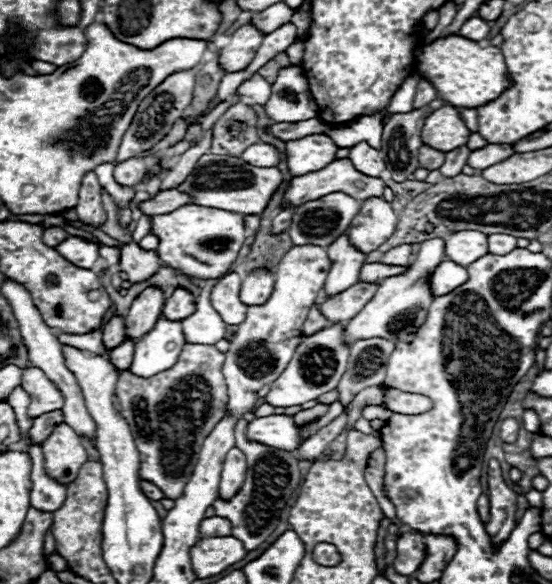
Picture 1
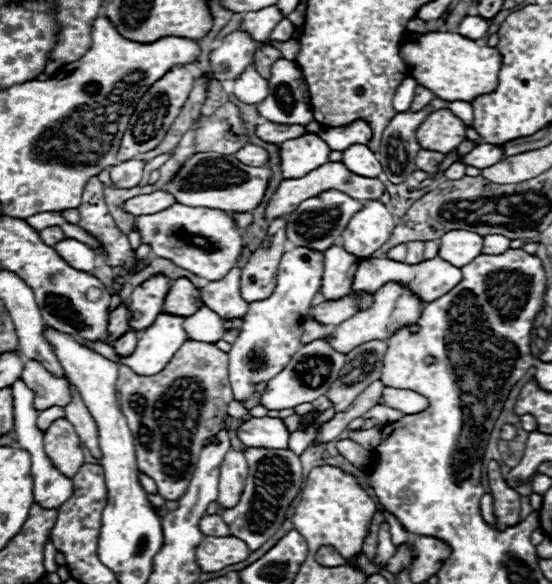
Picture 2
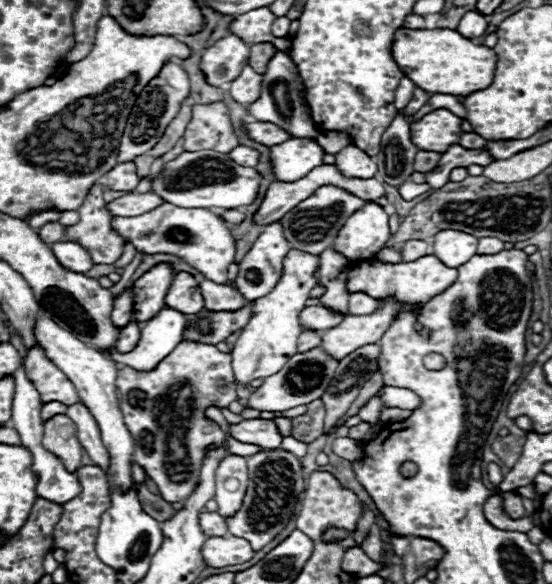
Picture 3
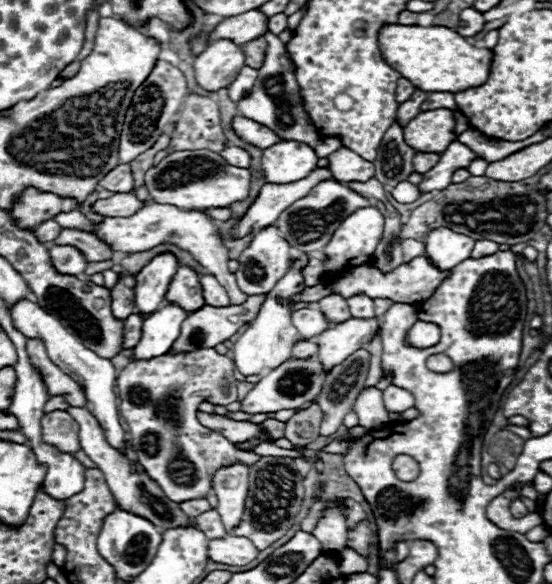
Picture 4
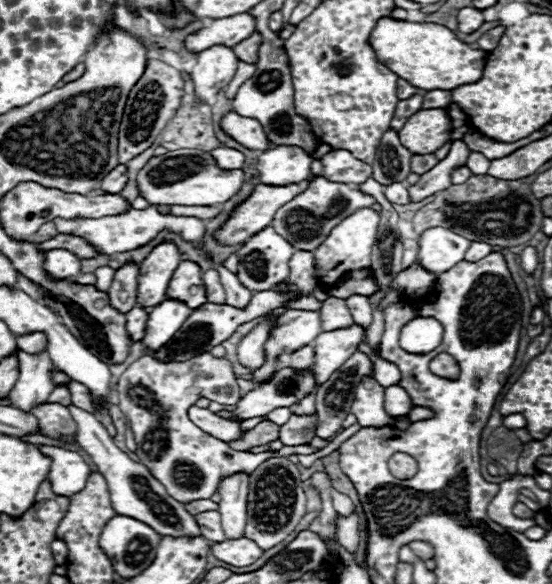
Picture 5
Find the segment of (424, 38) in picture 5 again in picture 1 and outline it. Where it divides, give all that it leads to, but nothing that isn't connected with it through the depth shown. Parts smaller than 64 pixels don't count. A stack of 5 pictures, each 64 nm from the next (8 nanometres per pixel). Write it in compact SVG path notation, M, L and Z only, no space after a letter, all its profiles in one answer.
M448 36L438 38L434 44L424 44L414 52L416 68L422 76L430 78L438 94L444 102L454 104L456 108L478 108L502 96L502 92L514 84L508 78L506 62L502 50L496 46L482 48L478 42L462 38L462 36Z

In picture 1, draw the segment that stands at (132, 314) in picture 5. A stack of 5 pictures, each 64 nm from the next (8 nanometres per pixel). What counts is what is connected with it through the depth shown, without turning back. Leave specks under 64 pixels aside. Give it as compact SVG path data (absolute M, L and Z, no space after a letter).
M124 340L122 346L114 348L108 356L108 360L118 368L118 374L126 372L132 364L132 354L134 354L134 342L132 340Z

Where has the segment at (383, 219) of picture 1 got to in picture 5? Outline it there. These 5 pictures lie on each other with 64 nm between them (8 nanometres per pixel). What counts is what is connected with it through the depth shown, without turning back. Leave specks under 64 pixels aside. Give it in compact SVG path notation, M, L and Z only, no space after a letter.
M362 208L354 214L350 214L330 232L330 236L322 242L322 246L318 246L314 250L314 258L318 262L318 278L320 278L322 286L336 284L348 270L358 270L358 268L370 266L370 250L376 242L378 224L380 224L380 214L372 208Z

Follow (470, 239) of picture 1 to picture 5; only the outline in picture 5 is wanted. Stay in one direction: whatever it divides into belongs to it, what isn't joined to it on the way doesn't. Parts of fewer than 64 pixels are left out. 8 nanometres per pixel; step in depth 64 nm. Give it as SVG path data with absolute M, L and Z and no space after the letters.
M436 226L428 228L420 236L418 244L420 244L418 252L420 264L434 274L442 274L448 272L452 266L456 266L460 260L464 260L466 248L470 248L472 242L442 226Z

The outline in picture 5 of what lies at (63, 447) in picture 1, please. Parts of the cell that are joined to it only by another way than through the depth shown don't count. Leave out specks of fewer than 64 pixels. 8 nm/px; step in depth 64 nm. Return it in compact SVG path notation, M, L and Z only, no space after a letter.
M42 404L40 408L34 408L34 414L38 416L42 436L52 440L62 438L62 442L76 442L76 422L66 406Z

